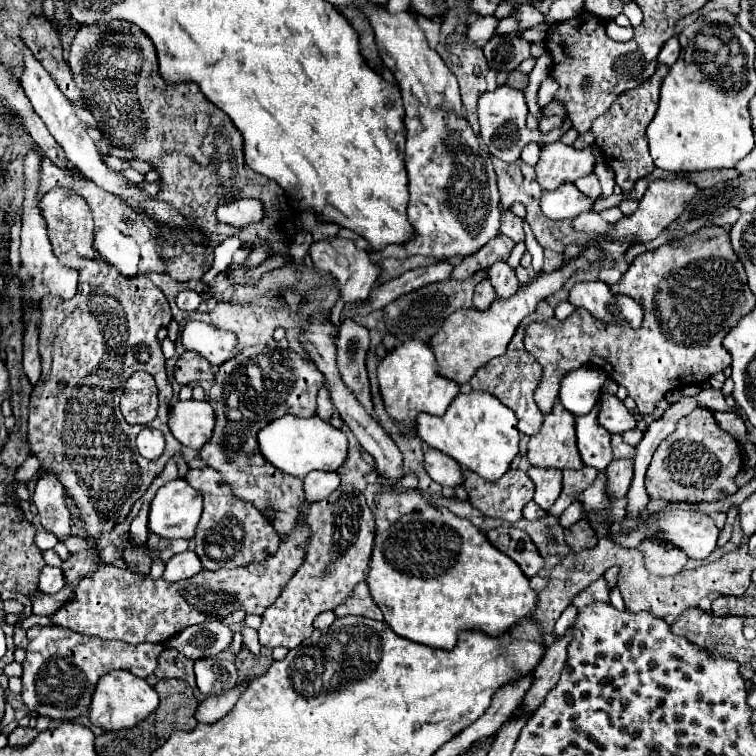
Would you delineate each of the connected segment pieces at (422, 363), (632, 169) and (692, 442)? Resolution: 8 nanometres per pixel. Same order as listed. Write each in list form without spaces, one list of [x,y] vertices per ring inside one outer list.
[[[413,338],[391,350],[377,366],[377,378],[381,384],[381,394],[387,406],[389,416],[393,416],[403,426],[413,426],[419,412],[429,412],[441,416],[453,398],[461,392],[461,386],[455,380],[449,380],[437,374],[435,352],[429,342]]]
[[[657,66],[655,74],[647,82],[643,82],[635,90],[627,90],[619,94],[619,98],[611,104],[611,108],[603,116],[595,118],[593,122],[591,132],[595,134],[595,144],[601,148],[605,162],[613,168],[615,182],[621,186],[625,194],[635,188],[637,180],[649,176],[655,168],[653,158],[649,154],[645,130],[655,116],[657,102],[659,102],[659,90],[661,90],[661,84],[667,72],[669,72],[669,66]]]
[[[695,408],[689,416],[677,422],[675,432],[669,434],[655,450],[645,486],[651,498],[667,502],[717,502],[723,492],[737,492],[735,476],[741,468],[743,454],[739,442],[717,426],[711,410]]]

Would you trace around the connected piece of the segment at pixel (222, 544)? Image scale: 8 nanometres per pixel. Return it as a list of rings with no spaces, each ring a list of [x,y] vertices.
[[[209,466],[189,470],[185,480],[203,494],[203,516],[195,534],[195,552],[203,568],[239,568],[251,562],[263,562],[277,552],[279,536],[275,534],[275,530],[271,530],[269,520],[263,514],[259,514],[259,510],[255,510],[249,502],[235,498],[221,474],[217,474],[217,470]]]

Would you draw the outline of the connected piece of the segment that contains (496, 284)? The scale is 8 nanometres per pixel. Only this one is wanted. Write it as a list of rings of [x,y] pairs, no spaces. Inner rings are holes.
[[[495,262],[489,268],[489,280],[497,292],[497,298],[509,298],[519,288],[519,280],[515,276],[515,270],[507,262]]]

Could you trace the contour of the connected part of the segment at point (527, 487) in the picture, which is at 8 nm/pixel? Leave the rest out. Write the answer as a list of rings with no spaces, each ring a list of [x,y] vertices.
[[[509,468],[497,482],[487,482],[487,480],[479,478],[471,470],[463,470],[463,486],[465,486],[467,494],[469,494],[469,504],[473,508],[477,508],[483,516],[501,518],[501,520],[511,522],[511,524],[523,518],[523,506],[527,502],[531,502],[533,494],[535,494],[533,480],[525,472],[515,470],[515,468]]]

